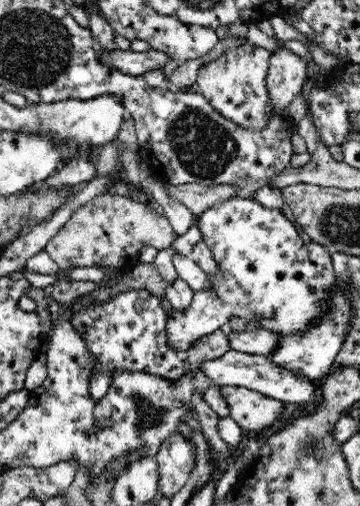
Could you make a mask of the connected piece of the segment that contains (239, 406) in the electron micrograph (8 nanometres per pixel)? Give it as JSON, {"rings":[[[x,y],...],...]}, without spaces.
{"rings":[[[221,385],[219,392],[227,403],[229,416],[252,435],[261,435],[284,413],[285,402],[260,391],[236,385]]]}

